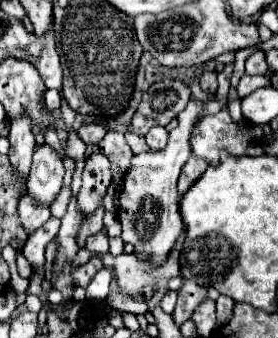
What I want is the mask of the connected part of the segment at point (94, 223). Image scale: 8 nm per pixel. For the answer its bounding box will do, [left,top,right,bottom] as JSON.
[77,203,105,248]

